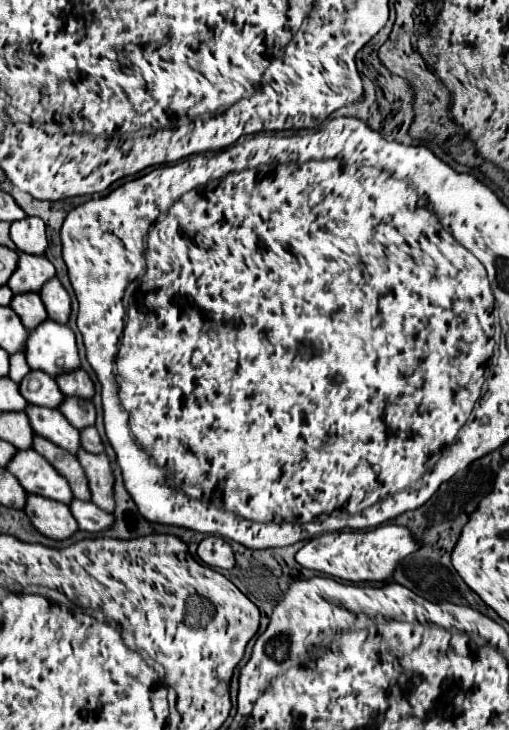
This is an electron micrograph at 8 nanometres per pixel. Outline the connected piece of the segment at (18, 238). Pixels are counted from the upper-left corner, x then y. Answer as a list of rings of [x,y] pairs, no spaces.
[[[26,217],[26,219],[12,223],[10,237],[12,237],[16,249],[22,253],[44,255],[48,249],[44,221],[36,219],[36,217]]]

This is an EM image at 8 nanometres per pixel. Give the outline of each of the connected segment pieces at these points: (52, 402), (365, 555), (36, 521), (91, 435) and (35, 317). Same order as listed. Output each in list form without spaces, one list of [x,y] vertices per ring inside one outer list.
[[[30,371],[28,377],[34,377],[34,379],[40,381],[40,389],[38,391],[28,391],[26,381],[20,385],[20,393],[24,395],[24,399],[28,403],[32,403],[32,405],[36,403],[36,405],[48,407],[48,409],[58,409],[62,405],[64,395],[62,395],[62,391],[58,389],[56,381],[50,375],[44,375],[40,371]]]
[[[386,523],[372,531],[340,531],[340,533],[326,533],[320,537],[310,539],[298,553],[296,561],[306,567],[320,573],[326,573],[330,577],[362,583],[362,581],[384,581],[392,575],[396,563],[410,555],[410,551],[416,551],[416,541],[412,539],[412,533],[406,527]]]
[[[28,495],[26,515],[32,525],[54,541],[64,541],[78,531],[78,523],[64,503],[52,503],[52,499],[40,499],[38,495]]]
[[[88,427],[88,431],[80,431],[82,435],[82,447],[88,453],[104,453],[104,445],[100,441],[100,435],[96,427]]]
[[[16,295],[12,299],[12,309],[22,319],[22,323],[28,331],[34,331],[40,323],[44,323],[48,319],[48,313],[46,313],[46,307],[44,307],[40,295]]]

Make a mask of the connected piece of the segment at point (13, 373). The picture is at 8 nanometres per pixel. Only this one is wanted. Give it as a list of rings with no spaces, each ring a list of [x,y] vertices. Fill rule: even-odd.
[[[10,355],[10,379],[14,383],[22,383],[22,379],[28,375],[30,367],[26,363],[26,357],[24,355]]]

